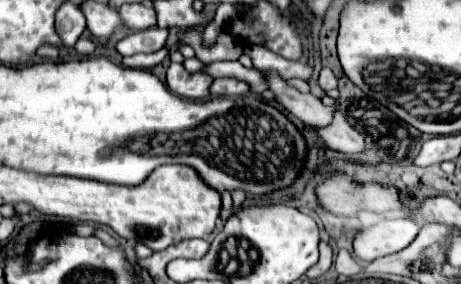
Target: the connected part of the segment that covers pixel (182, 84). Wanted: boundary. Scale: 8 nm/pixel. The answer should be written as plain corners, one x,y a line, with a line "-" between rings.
170,64
166,74
168,90
190,100
202,100
210,96
208,86
212,84
212,76
208,74
188,74
180,64

